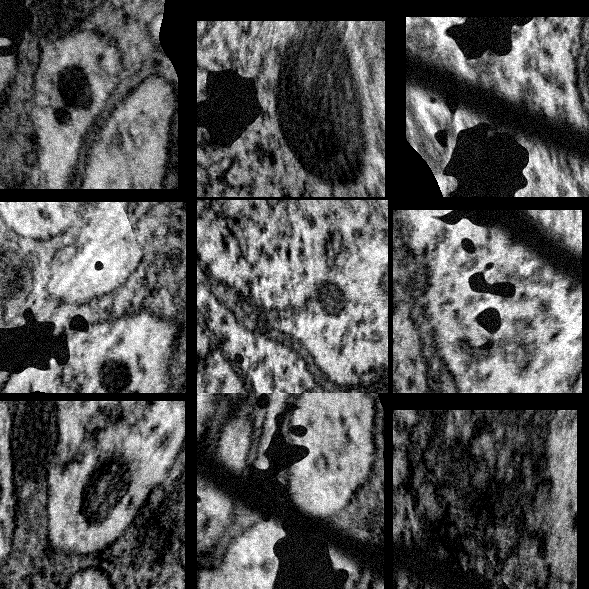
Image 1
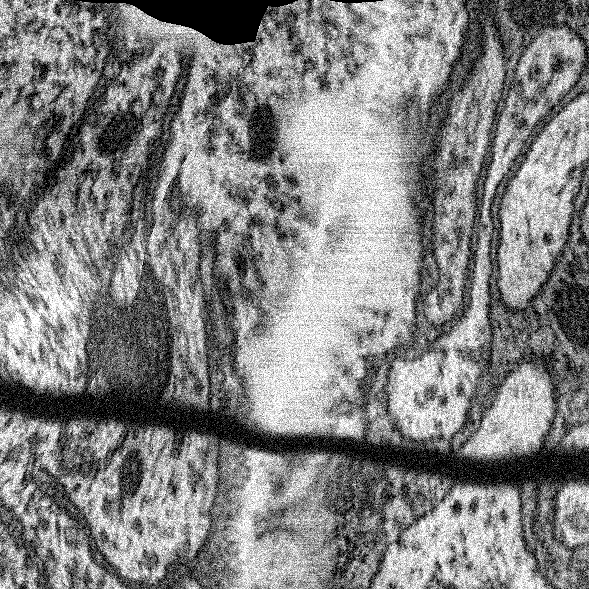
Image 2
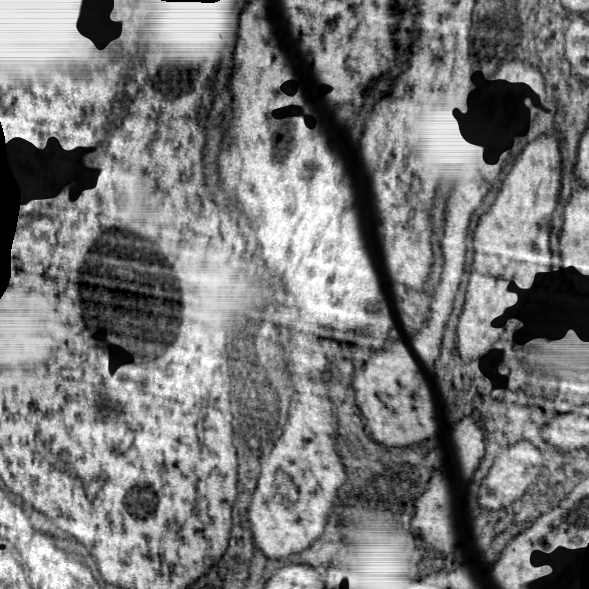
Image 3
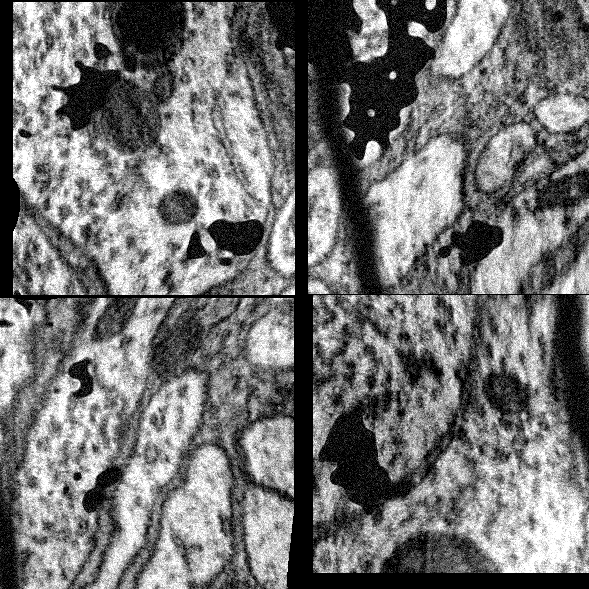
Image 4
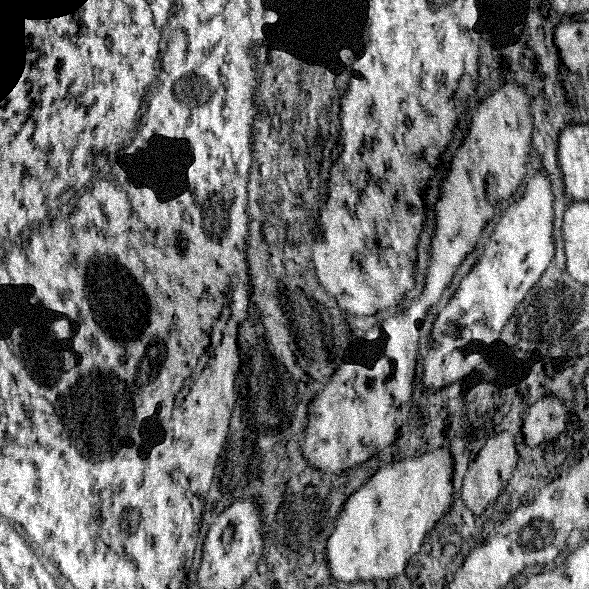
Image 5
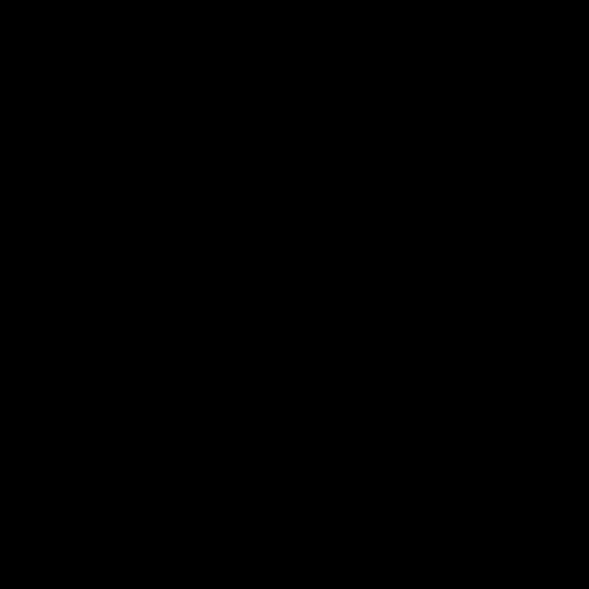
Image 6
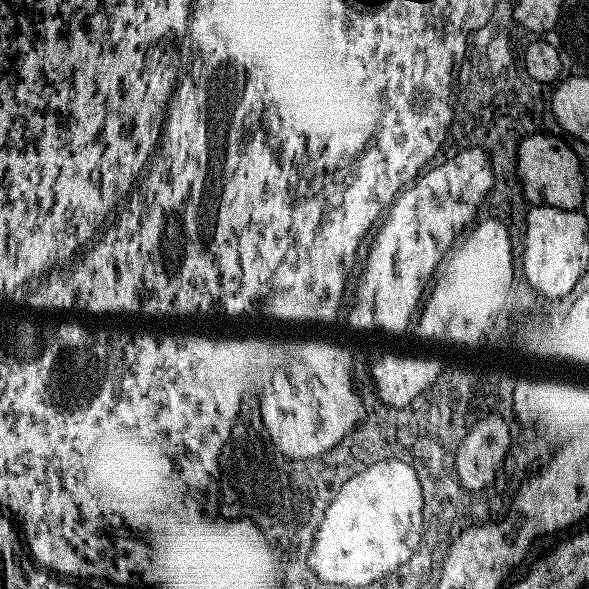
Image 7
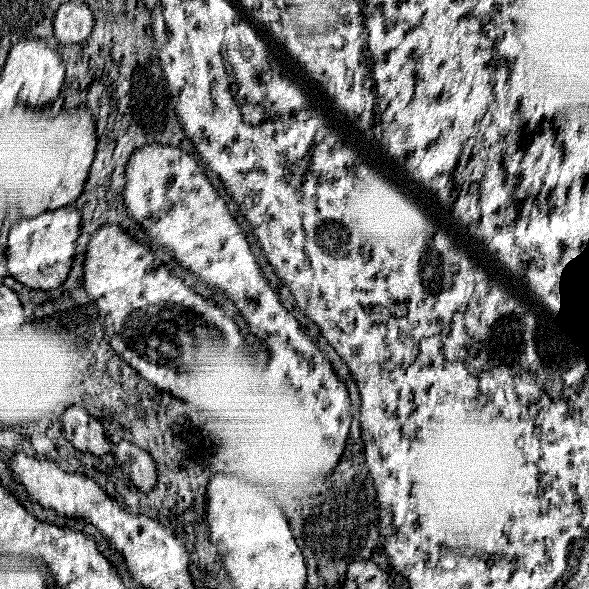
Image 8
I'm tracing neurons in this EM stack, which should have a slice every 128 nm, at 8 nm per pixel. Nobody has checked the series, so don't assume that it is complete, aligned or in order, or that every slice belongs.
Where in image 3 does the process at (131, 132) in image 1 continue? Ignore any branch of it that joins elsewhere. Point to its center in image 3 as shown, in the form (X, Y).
(511, 259)

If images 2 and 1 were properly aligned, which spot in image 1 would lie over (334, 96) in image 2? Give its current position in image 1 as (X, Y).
(473, 508)

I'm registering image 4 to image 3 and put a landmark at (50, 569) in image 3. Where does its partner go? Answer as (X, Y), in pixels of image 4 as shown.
(59, 281)

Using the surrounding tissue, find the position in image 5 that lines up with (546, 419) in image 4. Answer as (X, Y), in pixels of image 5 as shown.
(205, 112)

